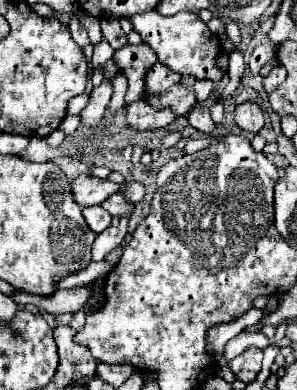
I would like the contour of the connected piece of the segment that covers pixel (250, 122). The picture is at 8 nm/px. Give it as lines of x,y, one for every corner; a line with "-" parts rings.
242,102
234,110
236,124
252,134
258,134
264,128
264,114
256,102

